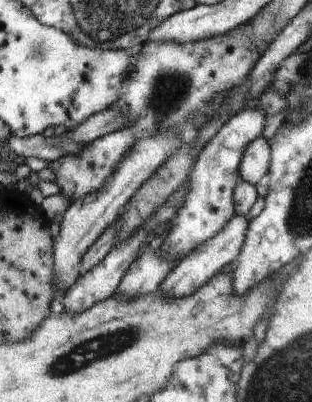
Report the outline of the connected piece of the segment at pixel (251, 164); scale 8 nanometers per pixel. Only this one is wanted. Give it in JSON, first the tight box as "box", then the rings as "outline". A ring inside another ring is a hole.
{"box":[238,136,270,187],"outline":[[[264,136],[253,140],[244,151],[239,166],[238,176],[240,180],[256,187],[265,181],[270,166],[269,143]]]}

